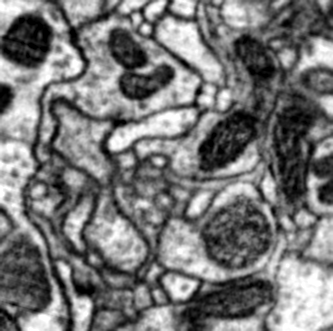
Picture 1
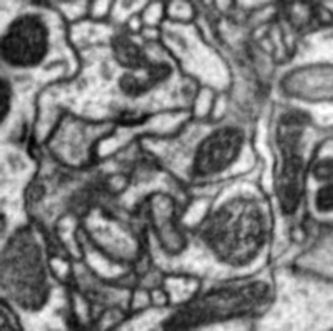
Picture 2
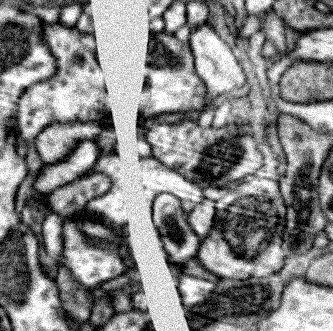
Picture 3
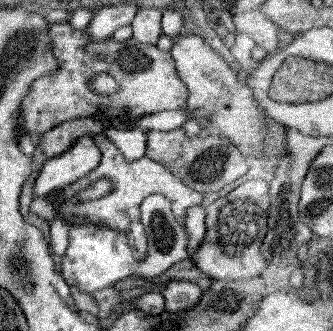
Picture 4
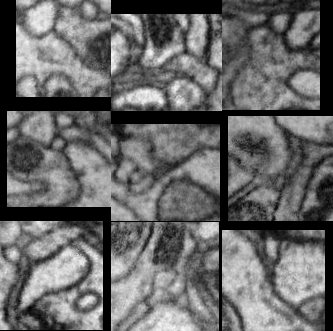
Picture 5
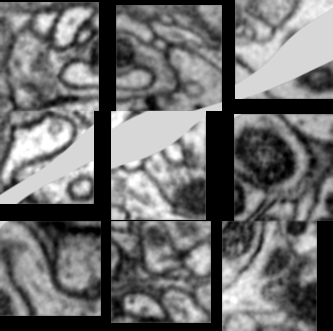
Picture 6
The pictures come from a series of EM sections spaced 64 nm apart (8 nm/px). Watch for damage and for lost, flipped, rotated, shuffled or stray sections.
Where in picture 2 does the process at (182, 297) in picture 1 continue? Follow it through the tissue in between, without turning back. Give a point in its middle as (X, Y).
(181, 289)

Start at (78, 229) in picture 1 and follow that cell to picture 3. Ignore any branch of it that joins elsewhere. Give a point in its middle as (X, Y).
(52, 230)

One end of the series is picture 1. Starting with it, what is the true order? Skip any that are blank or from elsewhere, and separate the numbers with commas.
1, 2, 3, 4, 5, 6

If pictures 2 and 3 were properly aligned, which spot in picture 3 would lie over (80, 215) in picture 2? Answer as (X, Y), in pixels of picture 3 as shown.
(71, 216)

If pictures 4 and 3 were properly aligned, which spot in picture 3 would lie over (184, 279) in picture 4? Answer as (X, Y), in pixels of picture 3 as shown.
(198, 277)

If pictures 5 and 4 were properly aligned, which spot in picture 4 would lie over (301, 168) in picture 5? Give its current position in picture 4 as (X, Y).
(296, 163)

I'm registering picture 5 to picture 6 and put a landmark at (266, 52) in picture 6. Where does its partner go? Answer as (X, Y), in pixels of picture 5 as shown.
(147, 200)

